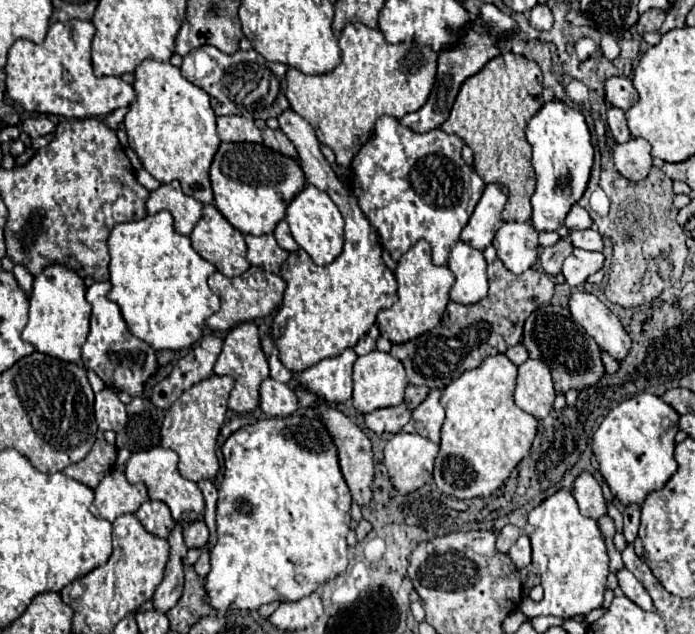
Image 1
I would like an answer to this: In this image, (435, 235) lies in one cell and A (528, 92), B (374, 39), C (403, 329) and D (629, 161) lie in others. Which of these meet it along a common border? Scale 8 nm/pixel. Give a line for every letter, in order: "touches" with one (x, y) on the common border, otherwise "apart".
A: touches (453, 133)
B: touches (372, 134)
C: touches (430, 252)
D: apart

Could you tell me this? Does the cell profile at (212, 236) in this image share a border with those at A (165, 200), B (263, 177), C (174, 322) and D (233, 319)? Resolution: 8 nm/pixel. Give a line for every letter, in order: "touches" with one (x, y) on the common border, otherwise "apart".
A: touches (198, 220)
B: touches (227, 219)
C: touches (199, 254)
D: touches (232, 276)

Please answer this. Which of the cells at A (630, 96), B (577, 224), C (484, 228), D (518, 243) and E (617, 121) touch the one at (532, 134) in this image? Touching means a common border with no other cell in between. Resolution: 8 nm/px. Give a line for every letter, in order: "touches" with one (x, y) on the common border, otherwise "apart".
A: apart
B: touches (568, 212)
C: apart
D: touches (534, 226)
E: apart

